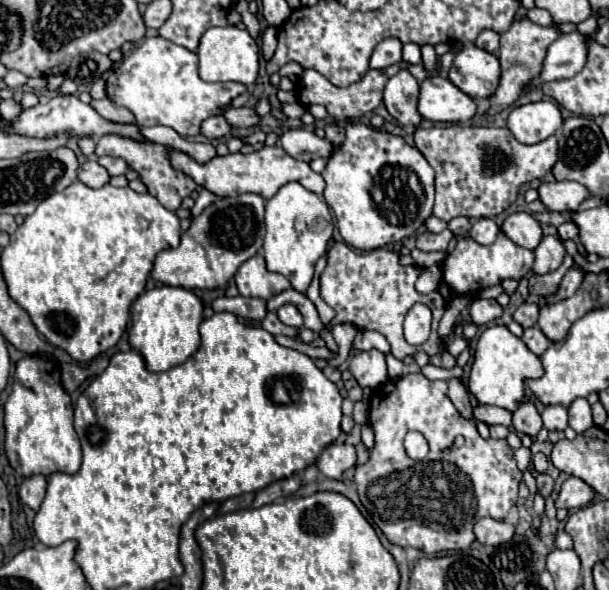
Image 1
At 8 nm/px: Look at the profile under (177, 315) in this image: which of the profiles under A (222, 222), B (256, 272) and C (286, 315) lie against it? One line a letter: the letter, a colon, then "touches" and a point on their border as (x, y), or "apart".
A: touches (178, 286)
B: apart
C: apart

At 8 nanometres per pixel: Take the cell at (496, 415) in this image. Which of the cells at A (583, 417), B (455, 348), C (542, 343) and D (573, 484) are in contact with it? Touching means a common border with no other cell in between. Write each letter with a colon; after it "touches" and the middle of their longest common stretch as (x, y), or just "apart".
A: apart
B: apart
C: apart
D: apart

